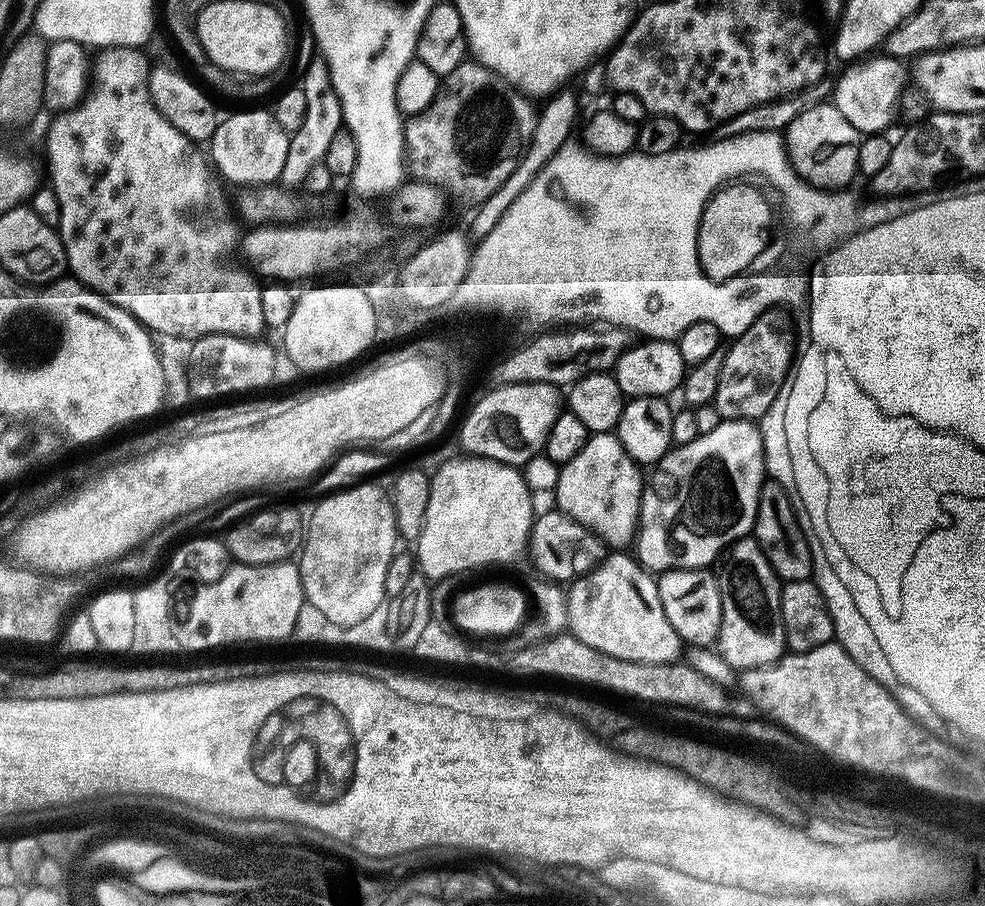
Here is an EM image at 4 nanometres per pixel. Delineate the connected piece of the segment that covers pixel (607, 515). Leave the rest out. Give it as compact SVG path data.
M611 432L589 435L586 446L574 454L570 463L560 468L554 493L555 507L605 545L613 544L613 549L623 549L623 544L633 543L640 523L640 497L645 481L642 476L640 480L639 471L636 461L626 454L619 436Z

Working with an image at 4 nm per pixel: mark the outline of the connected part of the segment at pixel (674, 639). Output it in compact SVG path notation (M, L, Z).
M602 565L594 568L588 579L586 595L576 593L568 606L568 630L571 635L586 646L593 646L599 652L624 661L665 664L673 663L679 657L682 641L662 610L656 580L651 575L644 580L641 591L632 591L620 574L605 570Z

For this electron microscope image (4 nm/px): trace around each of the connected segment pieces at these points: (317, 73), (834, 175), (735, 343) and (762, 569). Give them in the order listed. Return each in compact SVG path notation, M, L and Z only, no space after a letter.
M316 54L304 72L302 87L306 94L306 118L302 118L302 126L297 132L291 133L286 150L286 162L282 166L279 183L303 185L308 170L330 150L330 142L334 142L334 134L342 130L344 115L338 94L332 85L332 72L324 57Z
M821 102L804 108L786 129L786 153L793 171L805 183L821 190L844 190L852 179L857 179L858 146L862 139L835 103Z
M768 311L757 316L741 336L729 343L722 374L718 374L714 401L721 418L756 422L770 410L781 386L789 379L793 357L797 354L792 344L792 323L789 316Z
M755 538L736 540L724 549L718 560L718 569L715 573L720 587L720 628L716 633L715 647L721 658L729 664L732 670L747 670L749 668L766 668L775 664L785 655L784 627L782 626L782 610L780 609L780 590L782 581L776 571L770 566L766 554L758 546Z

